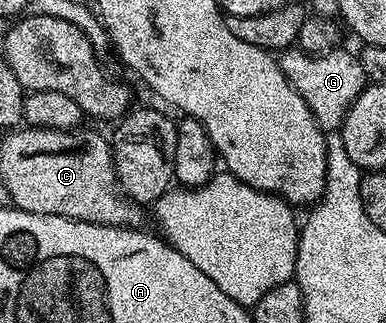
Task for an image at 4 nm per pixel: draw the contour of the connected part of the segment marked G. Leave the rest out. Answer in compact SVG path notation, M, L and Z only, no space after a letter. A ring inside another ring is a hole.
M292 47L278 58L283 74L289 83L305 99L309 111L324 131L335 131L342 126L349 107L365 87L363 68L354 52L343 53L342 48L332 53L305 53L298 47Z

